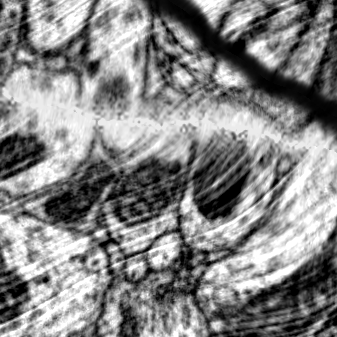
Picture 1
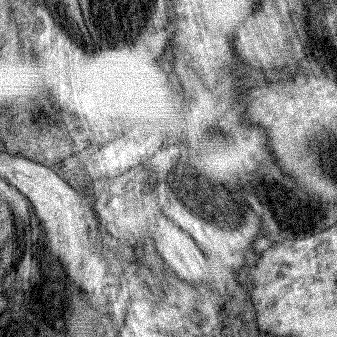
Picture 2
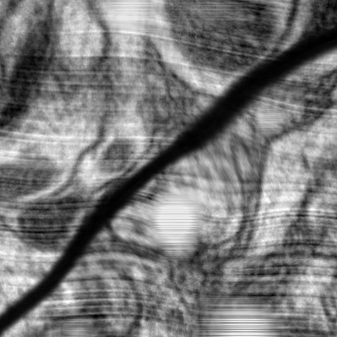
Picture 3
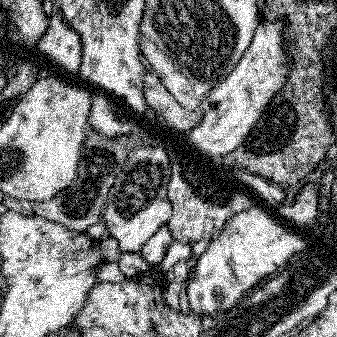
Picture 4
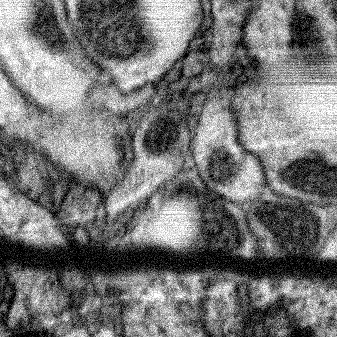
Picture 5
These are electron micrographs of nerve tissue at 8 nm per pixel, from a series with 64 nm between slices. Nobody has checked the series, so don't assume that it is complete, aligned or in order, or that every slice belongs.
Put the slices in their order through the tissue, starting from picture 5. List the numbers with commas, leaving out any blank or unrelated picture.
5, 3, 2, 1, 4

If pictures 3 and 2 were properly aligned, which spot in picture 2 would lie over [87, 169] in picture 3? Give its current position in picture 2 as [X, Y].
[252, 151]

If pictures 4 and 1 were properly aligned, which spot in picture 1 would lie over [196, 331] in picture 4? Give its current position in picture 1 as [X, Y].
[198, 333]

